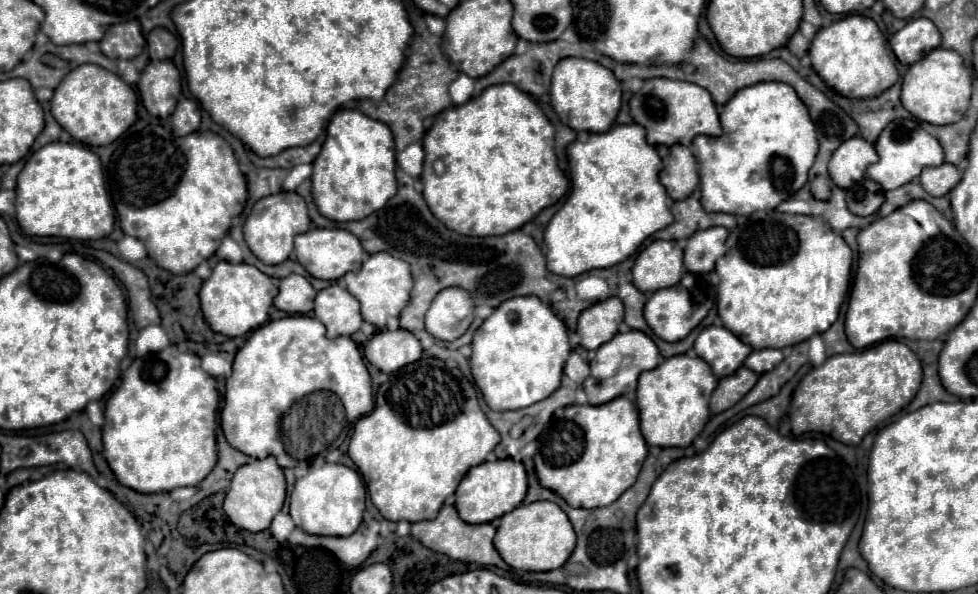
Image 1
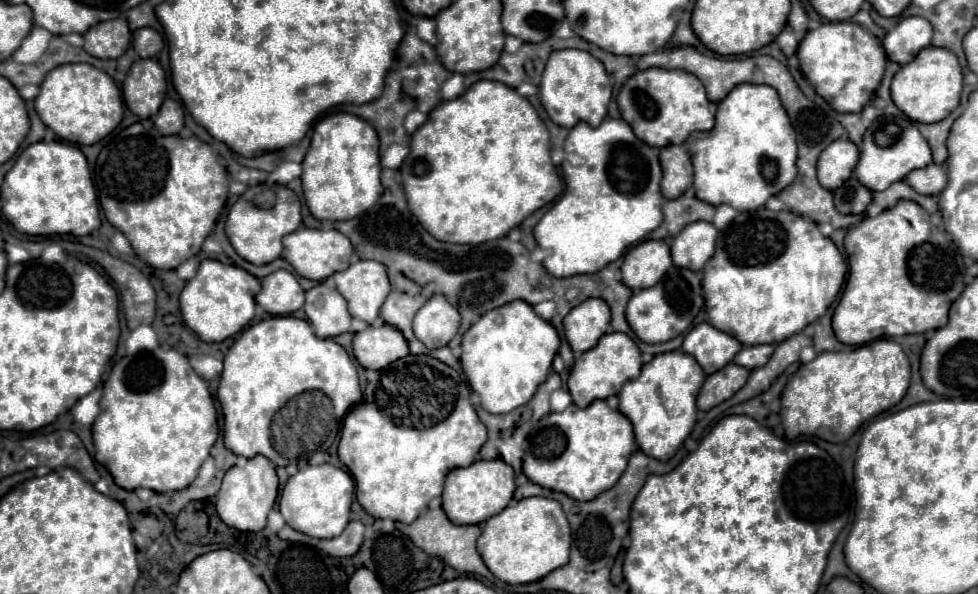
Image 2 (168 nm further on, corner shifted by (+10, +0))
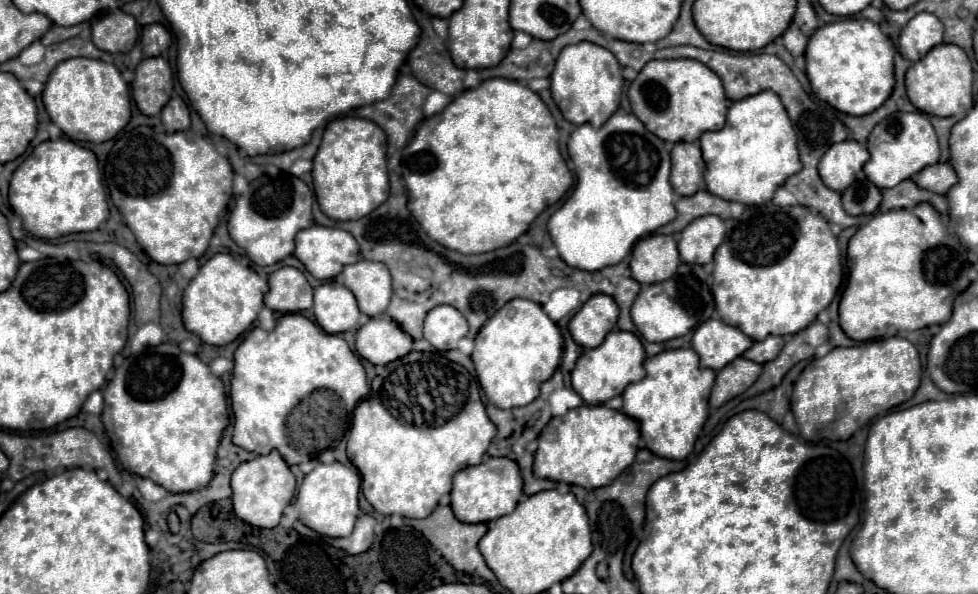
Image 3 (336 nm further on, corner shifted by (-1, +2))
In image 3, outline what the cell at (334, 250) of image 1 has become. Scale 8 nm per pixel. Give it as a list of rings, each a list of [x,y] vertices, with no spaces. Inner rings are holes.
[[[310,226],[296,234],[296,250],[294,256],[306,266],[306,270],[318,280],[336,278],[346,264],[354,264],[360,260],[360,246],[354,236],[340,228],[326,228],[326,226]]]

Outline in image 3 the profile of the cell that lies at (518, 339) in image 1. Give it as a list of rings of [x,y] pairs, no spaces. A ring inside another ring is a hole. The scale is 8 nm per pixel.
[[[510,300],[492,316],[476,336],[472,362],[486,398],[498,408],[510,410],[528,406],[540,396],[540,384],[546,382],[562,358],[562,334],[544,314],[542,306],[530,300]]]

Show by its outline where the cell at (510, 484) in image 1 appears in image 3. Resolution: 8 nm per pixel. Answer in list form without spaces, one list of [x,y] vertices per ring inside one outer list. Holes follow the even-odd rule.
[[[486,458],[478,466],[468,466],[454,476],[452,510],[460,522],[490,522],[514,512],[522,496],[522,476],[518,464],[510,458]]]

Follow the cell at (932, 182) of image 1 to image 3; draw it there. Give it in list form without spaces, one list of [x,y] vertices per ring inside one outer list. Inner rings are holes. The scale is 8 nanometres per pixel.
[[[938,162],[938,164],[932,164],[932,166],[924,168],[922,172],[918,172],[914,176],[914,182],[920,188],[926,188],[934,194],[946,194],[958,182],[958,176],[950,164]]]

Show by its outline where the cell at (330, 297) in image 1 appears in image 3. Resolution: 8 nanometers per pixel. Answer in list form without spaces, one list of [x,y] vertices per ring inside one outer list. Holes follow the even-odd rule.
[[[326,282],[314,290],[314,316],[328,334],[354,330],[360,320],[356,298],[342,284]]]

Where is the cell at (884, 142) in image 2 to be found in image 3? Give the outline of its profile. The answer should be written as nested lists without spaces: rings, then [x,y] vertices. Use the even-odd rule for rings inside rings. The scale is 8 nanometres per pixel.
[[[896,112],[886,116],[868,136],[870,160],[864,164],[864,172],[878,188],[894,188],[902,180],[912,178],[928,164],[936,164],[940,158],[938,138],[930,120],[920,112]]]

